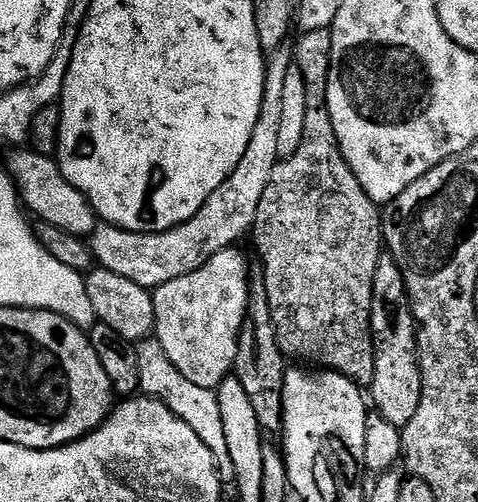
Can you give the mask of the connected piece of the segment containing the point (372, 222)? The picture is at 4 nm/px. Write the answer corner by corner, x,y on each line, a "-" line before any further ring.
331,31
301,32
298,37
295,67
302,72
307,86
303,142
299,142
295,154
284,157
275,166
267,190
263,190
251,236
257,239
271,318
277,327
277,345
283,355
293,362
308,362
318,369
343,374
358,386
369,386
375,378
371,314
375,270
383,255
383,212
371,202
371,198
367,198
363,186
359,186
359,180
351,174
335,138
335,126
331,126
331,114
327,110

